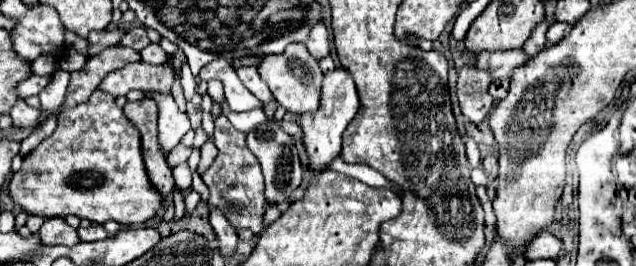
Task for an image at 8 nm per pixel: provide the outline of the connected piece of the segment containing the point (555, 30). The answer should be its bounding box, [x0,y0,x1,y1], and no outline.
[546,23,570,43]

